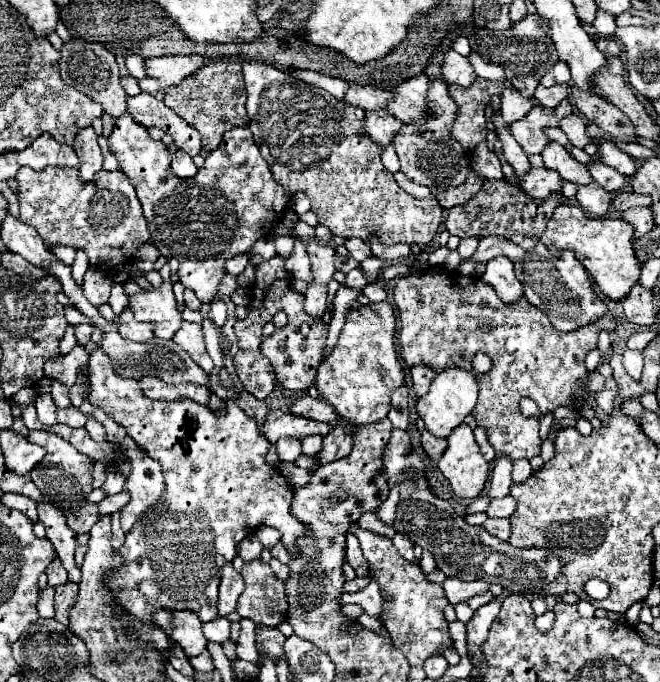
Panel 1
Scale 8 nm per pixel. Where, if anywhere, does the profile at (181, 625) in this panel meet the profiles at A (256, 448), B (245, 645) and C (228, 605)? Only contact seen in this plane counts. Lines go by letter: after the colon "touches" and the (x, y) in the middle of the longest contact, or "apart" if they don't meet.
A: touches (177, 610)
B: apart
C: apart

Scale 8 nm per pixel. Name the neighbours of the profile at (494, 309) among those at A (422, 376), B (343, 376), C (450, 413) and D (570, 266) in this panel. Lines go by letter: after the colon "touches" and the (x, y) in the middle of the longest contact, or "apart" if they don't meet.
A: touches (427, 365)
B: touches (397, 347)
C: touches (477, 394)
D: touches (551, 322)

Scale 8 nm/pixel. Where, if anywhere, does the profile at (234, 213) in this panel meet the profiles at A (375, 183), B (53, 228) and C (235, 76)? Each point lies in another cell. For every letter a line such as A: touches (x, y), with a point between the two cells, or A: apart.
A: touches (267, 162)
B: touches (139, 201)
C: touches (224, 133)

